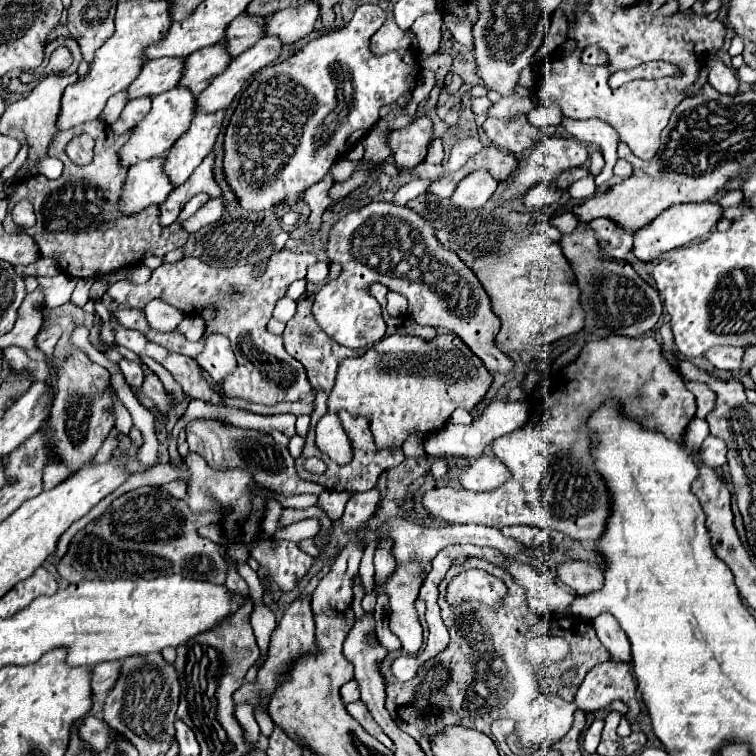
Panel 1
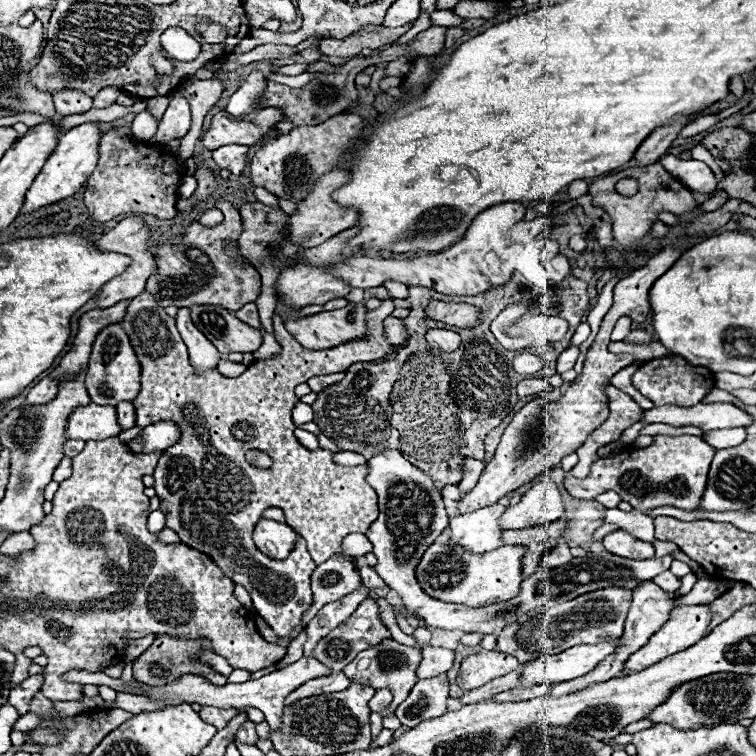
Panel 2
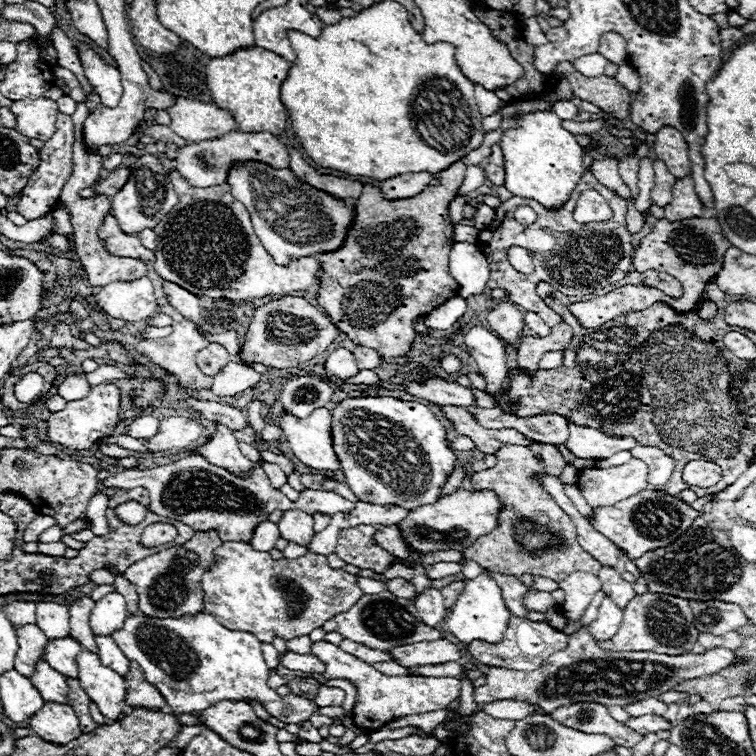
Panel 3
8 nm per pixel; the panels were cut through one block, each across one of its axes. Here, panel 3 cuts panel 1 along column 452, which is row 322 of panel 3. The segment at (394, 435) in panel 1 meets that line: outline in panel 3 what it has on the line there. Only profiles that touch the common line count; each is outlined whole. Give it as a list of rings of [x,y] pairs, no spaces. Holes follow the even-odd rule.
[[[516,100],[506,106],[502,110],[500,128],[486,134],[480,148],[454,162],[448,170],[442,170],[436,186],[426,186],[426,190],[414,198],[386,200],[380,188],[364,184],[362,196],[354,200],[358,222],[346,236],[342,250],[316,256],[324,272],[318,290],[318,304],[354,344],[372,348],[384,358],[404,356],[416,334],[412,320],[428,314],[458,294],[460,284],[448,272],[448,254],[454,242],[448,204],[456,196],[466,168],[490,156],[490,146],[498,144],[502,130],[514,126],[510,116],[526,114],[528,110],[552,110],[552,104],[540,100]],[[358,268],[362,268],[362,272],[356,274]]]

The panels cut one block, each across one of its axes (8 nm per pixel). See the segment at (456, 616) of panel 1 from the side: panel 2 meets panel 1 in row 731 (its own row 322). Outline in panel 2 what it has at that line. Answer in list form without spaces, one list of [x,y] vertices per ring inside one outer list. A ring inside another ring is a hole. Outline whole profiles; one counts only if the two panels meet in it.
[[[516,278],[510,280],[508,284],[496,288],[496,290],[486,290],[480,294],[480,304],[478,306],[488,306],[480,314],[480,322],[474,328],[456,328],[456,326],[446,326],[442,322],[436,322],[426,316],[426,306],[434,300],[436,290],[428,290],[424,286],[410,286],[406,302],[410,302],[410,314],[402,318],[406,332],[410,334],[408,342],[398,346],[396,352],[388,354],[388,358],[378,360],[378,362],[356,362],[356,366],[350,366],[346,370],[346,376],[342,382],[332,384],[324,388],[318,394],[318,400],[312,404],[314,410],[314,422],[320,426],[322,434],[332,438],[342,450],[362,454],[366,460],[380,454],[380,450],[386,448],[412,448],[412,454],[404,456],[422,472],[426,472],[434,486],[442,490],[446,484],[458,484],[462,480],[462,464],[466,458],[474,460],[484,460],[484,438],[486,434],[496,428],[516,406],[516,386],[524,378],[514,372],[512,360],[522,354],[520,350],[506,350],[502,344],[492,336],[490,322],[512,302],[528,300],[534,296],[534,288],[518,282]],[[430,328],[446,328],[452,332],[458,332],[462,338],[462,344],[458,350],[450,354],[434,352],[426,346],[426,332]]]

